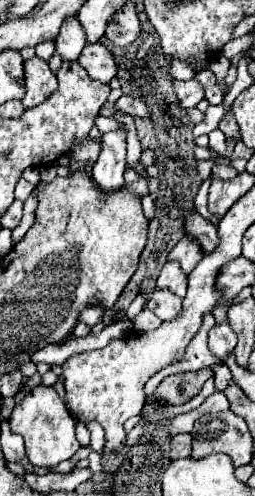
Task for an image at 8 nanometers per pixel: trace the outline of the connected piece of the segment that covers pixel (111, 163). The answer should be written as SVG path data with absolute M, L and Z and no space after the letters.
M110 131L104 135L104 147L102 153L98 157L98 161L94 163L94 181L100 187L102 193L114 193L124 185L124 169L126 169L126 135L120 131Z

